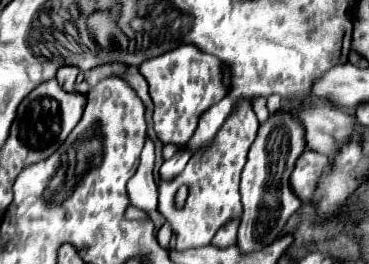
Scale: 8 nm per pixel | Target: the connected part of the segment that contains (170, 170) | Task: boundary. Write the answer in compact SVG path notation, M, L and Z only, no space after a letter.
M181 150L181 152L177 152L171 160L167 160L167 162L163 162L163 166L159 168L159 176L165 180L171 180L173 176L179 176L181 172L183 172L183 168L187 166L187 162L189 162L189 158L191 158L191 152L189 150Z

